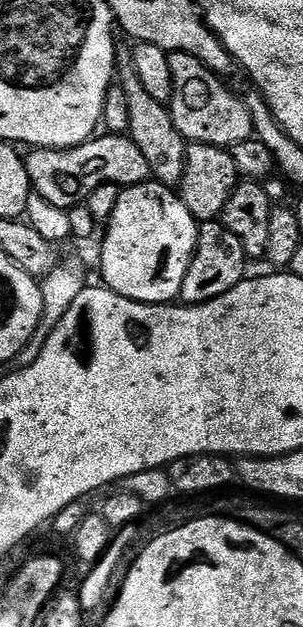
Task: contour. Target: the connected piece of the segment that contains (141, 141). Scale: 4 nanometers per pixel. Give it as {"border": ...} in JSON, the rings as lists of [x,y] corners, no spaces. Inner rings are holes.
{"border":[[[129,48],[117,50],[116,73],[120,78],[120,88],[128,95],[128,108],[131,115],[128,136],[136,143],[136,147],[140,147],[144,159],[148,159],[151,178],[161,185],[181,186],[188,142],[182,138],[180,131],[176,131],[176,123],[172,123],[169,108],[163,102],[152,99],[152,95],[148,95],[148,91],[144,91],[144,83],[140,83],[140,79],[136,75],[134,59]]]}

